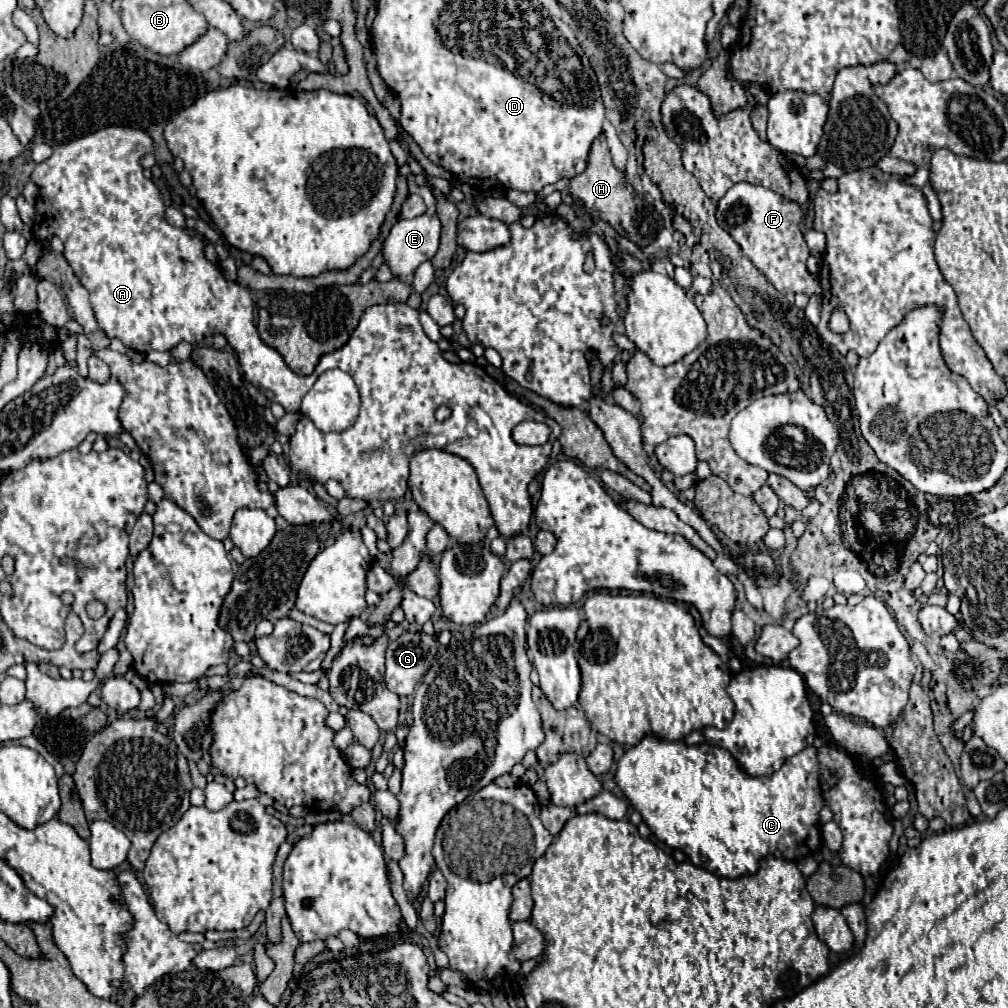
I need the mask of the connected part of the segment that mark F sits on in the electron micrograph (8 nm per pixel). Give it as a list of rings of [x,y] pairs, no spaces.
[[[736,183],[728,193],[718,201],[716,219],[722,229],[726,229],[732,239],[742,247],[744,255],[766,275],[766,279],[780,291],[780,293],[816,293],[820,295],[822,289],[818,281],[808,273],[806,259],[810,251],[806,241],[798,229],[802,213],[800,205],[766,189],[760,185],[750,183]]]

